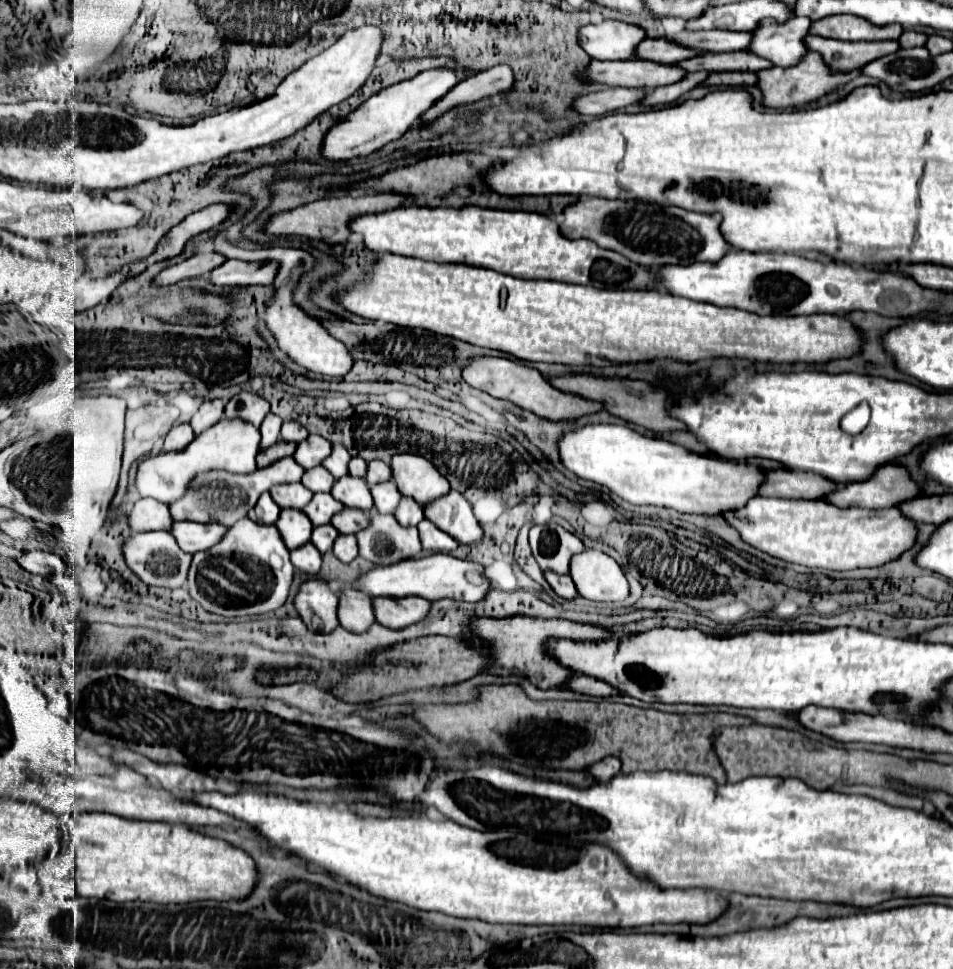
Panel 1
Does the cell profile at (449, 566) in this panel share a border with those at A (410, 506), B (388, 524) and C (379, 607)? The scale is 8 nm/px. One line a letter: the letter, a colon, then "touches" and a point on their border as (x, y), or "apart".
A: apart
B: touches (398, 562)
C: touches (403, 597)

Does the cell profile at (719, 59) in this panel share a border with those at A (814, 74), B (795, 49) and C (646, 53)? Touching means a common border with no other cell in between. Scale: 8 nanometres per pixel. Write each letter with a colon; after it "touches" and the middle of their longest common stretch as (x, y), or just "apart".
A: touches (764, 68)
B: touches (760, 56)
C: touches (687, 57)

